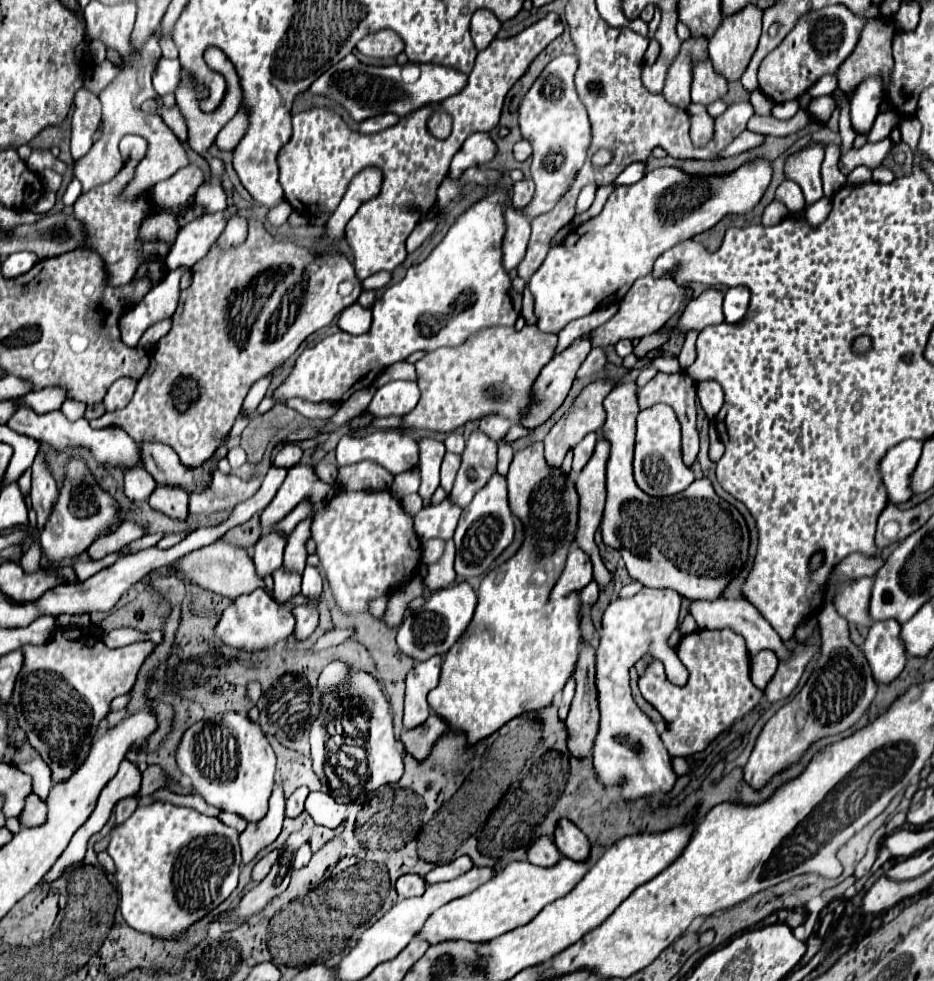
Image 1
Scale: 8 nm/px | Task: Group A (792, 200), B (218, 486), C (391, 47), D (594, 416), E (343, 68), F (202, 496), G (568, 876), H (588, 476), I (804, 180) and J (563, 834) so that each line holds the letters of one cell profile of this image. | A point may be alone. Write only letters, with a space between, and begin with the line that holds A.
A
B F
C
D
E
G
H
I
J

